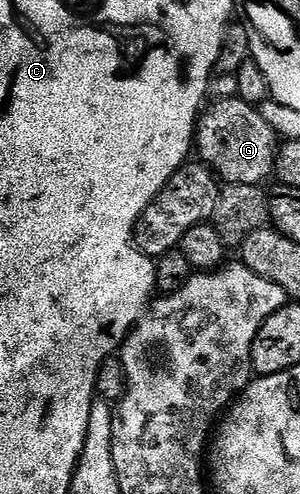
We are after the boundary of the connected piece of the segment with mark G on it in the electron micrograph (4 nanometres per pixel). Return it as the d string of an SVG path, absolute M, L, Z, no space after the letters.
M237 96L226 98L222 102L205 109L197 119L196 135L194 137L196 152L200 154L199 159L208 165L217 177L225 185L230 184L259 184L265 183L264 179L275 167L275 157L278 151L278 137L268 122L259 114L259 109L248 104Z

